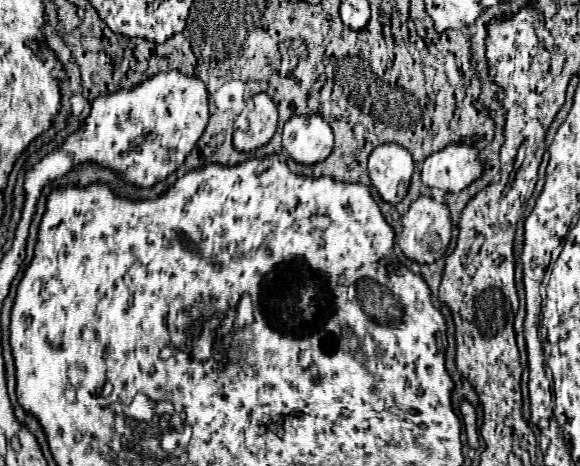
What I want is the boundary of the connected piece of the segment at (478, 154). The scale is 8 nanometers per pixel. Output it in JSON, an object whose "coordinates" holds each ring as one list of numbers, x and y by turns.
{"coordinates":[[474,134,430,154,422,164,422,182,442,190,464,190,476,182,486,170,484,150,478,148,482,140,484,136]]}

